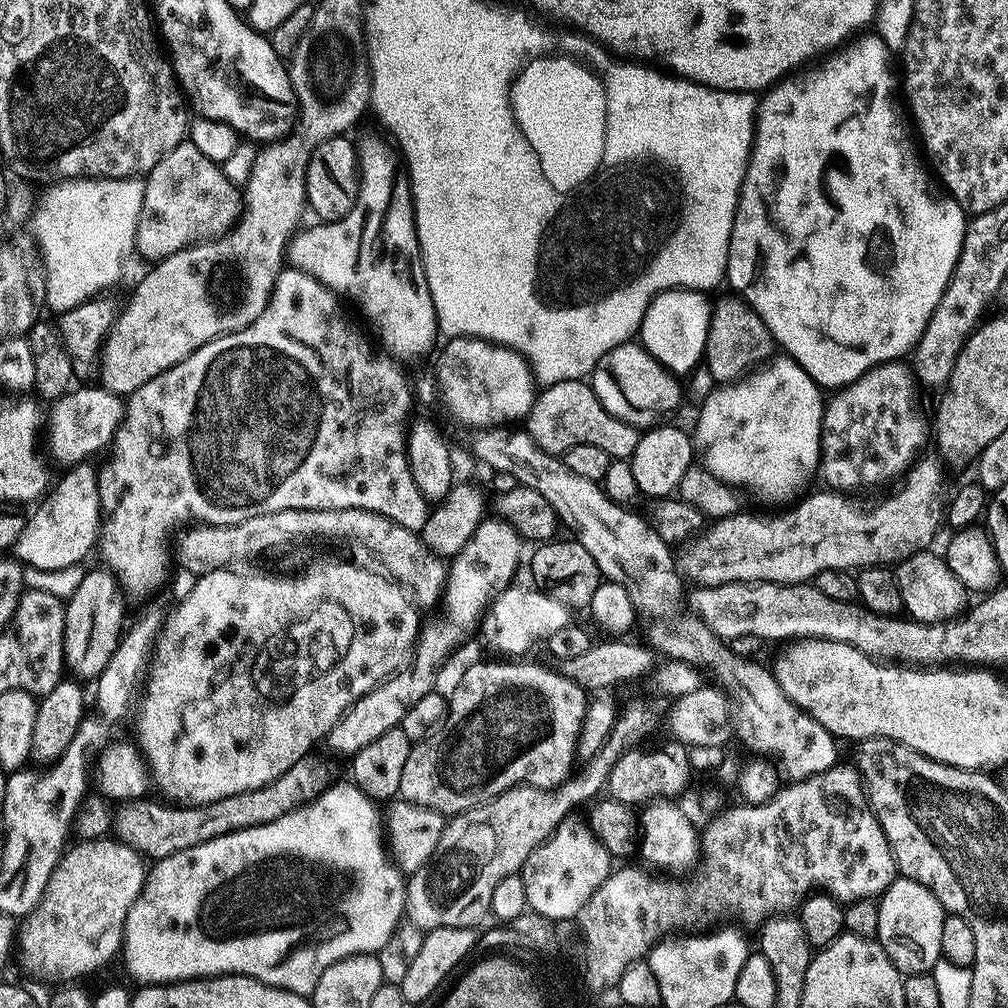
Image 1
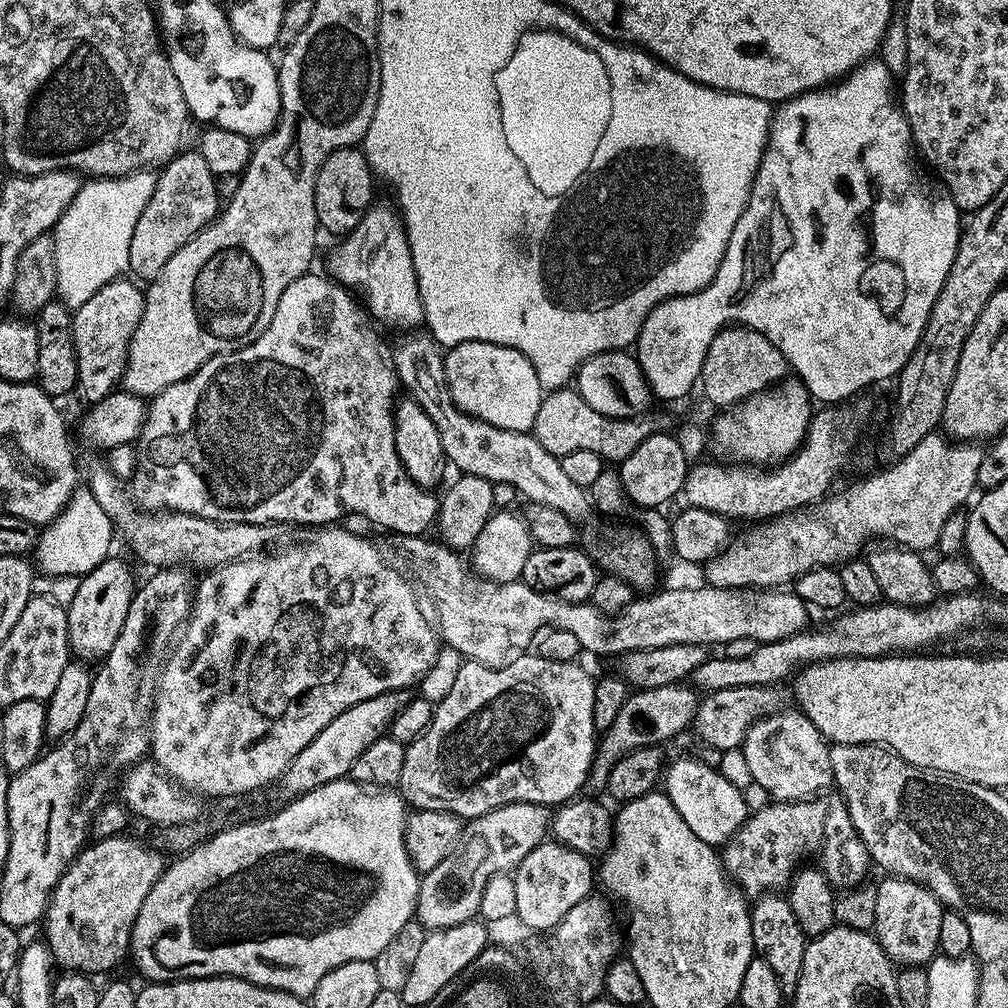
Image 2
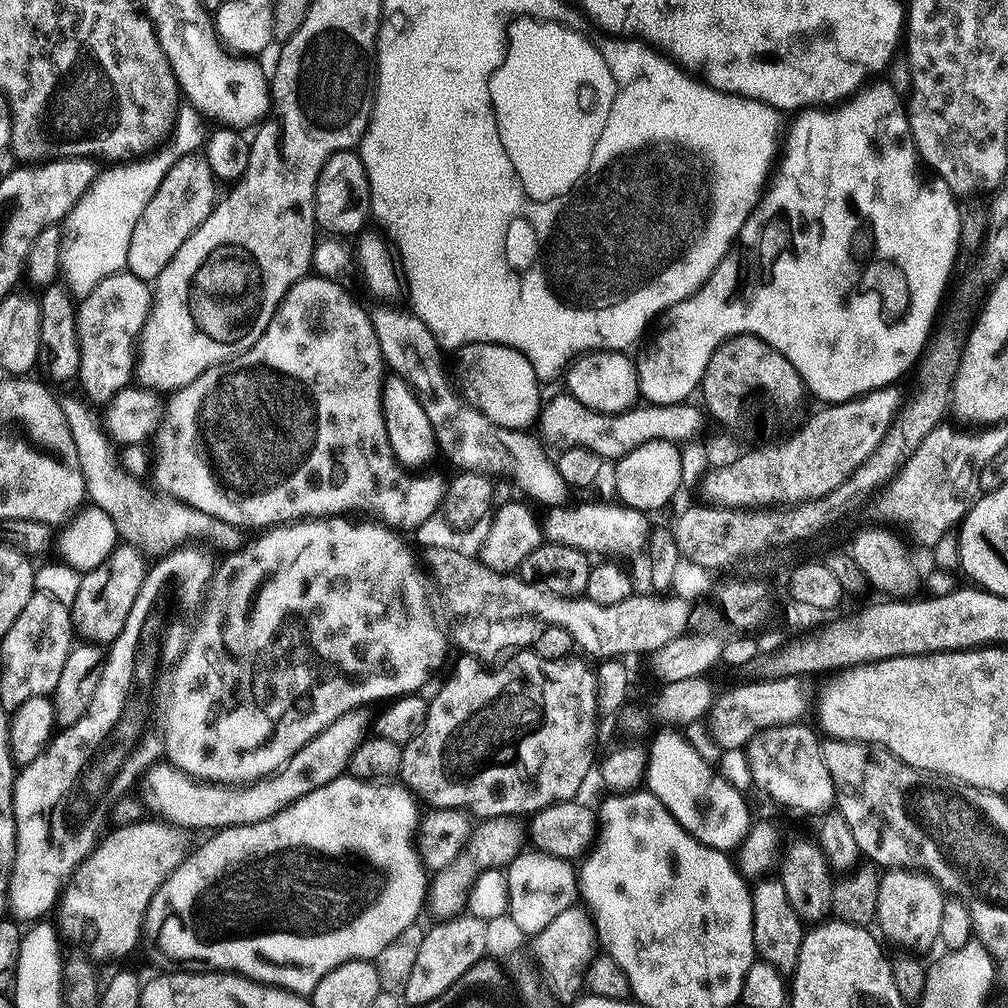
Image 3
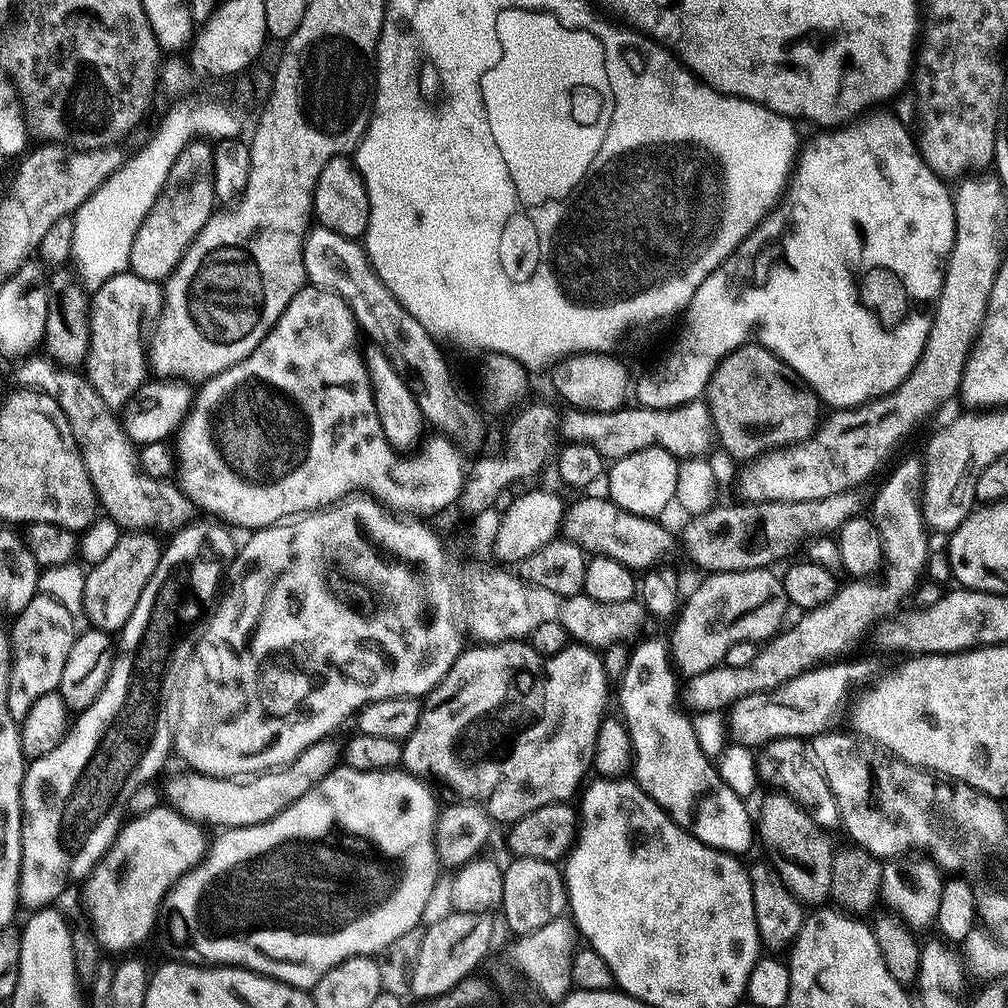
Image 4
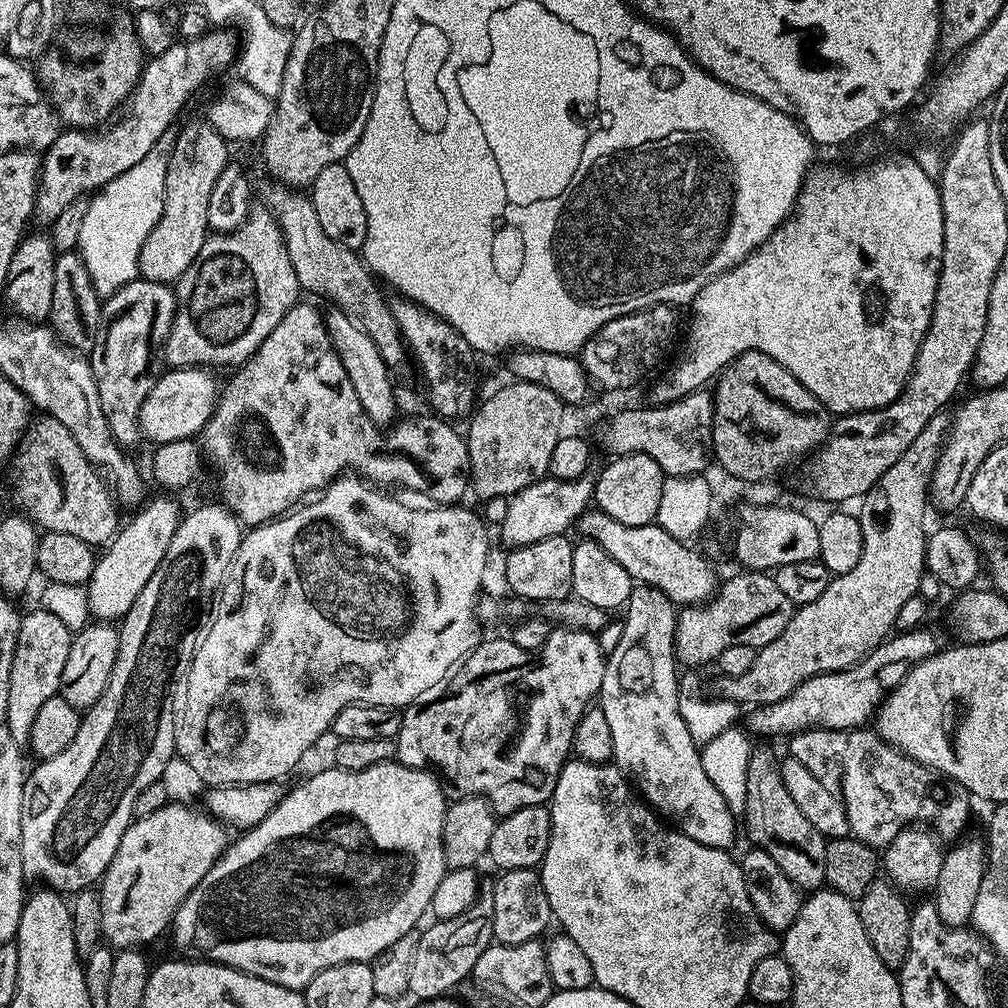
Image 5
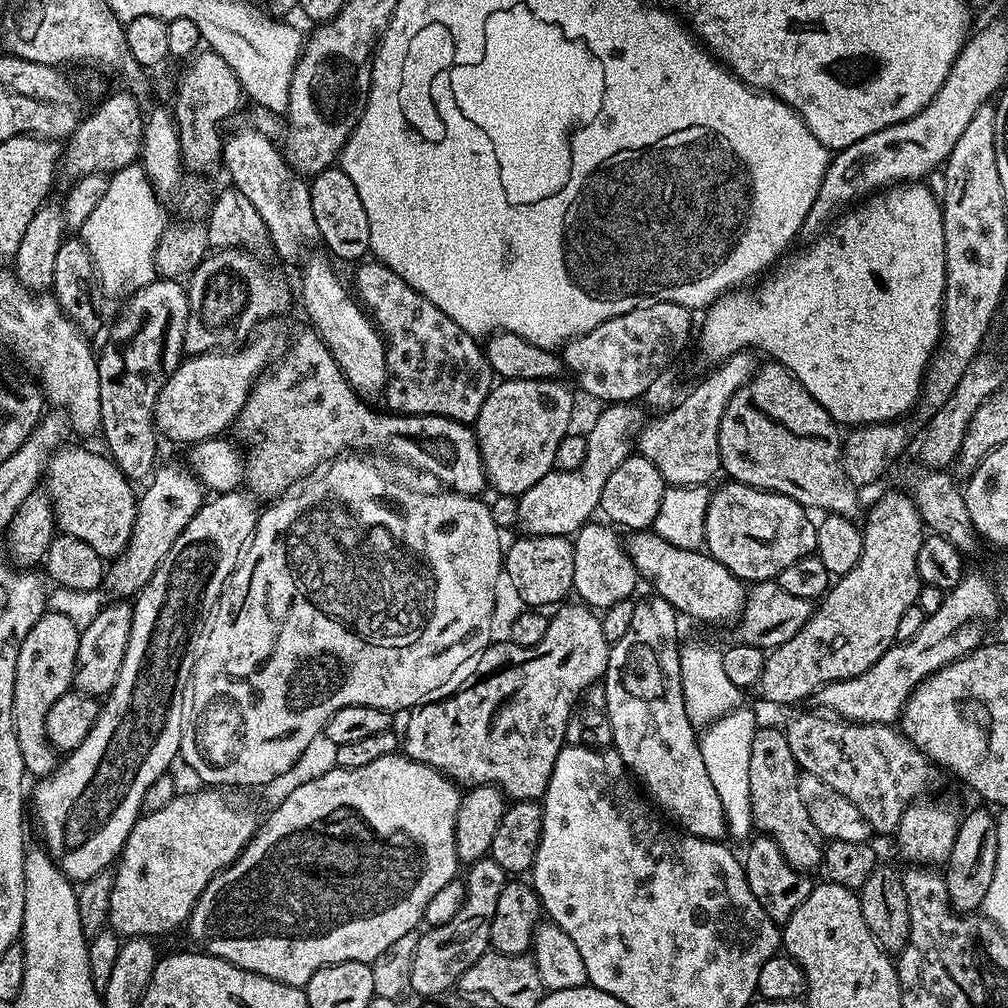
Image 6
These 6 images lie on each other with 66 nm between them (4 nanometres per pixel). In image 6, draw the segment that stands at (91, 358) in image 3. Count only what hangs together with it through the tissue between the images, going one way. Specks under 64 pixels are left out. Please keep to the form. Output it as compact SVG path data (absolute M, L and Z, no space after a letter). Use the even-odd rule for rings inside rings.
M157 278L146 287L135 289L124 302L124 309L104 349L99 349L96 362L102 410L100 432L108 443L107 455L112 457L122 474L133 482L144 482L151 477L158 464L156 399L166 379L164 364L175 366L185 355L188 294L179 279Z

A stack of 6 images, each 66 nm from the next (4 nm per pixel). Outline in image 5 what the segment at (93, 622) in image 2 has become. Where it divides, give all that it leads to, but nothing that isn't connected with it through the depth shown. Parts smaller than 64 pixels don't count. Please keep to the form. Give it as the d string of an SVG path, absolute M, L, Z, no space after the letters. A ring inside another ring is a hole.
M162 494L157 500L149 499L143 506L137 507L132 521L125 523L112 537L110 543L99 553L94 574L86 585L89 613L93 612L100 622L120 622L141 603L140 595L149 591L156 580L158 566L170 550L170 542L178 530L182 511L171 500L171 495Z

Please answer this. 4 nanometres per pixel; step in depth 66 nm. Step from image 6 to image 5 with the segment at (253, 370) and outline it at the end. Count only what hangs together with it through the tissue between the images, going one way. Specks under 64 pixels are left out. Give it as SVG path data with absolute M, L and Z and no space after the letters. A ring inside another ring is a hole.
M207 367L172 368L164 377L157 379L152 385L150 394L146 394L146 402L142 402L140 411L140 431L143 439L153 440L153 445L191 440L203 433L206 422L216 409L218 384Z

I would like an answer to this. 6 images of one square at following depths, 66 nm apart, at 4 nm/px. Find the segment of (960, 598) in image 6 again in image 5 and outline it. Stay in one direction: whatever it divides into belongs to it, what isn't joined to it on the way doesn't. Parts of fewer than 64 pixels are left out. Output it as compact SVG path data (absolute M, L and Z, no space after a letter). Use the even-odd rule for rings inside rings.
M928 626L897 631L889 635L870 655L859 660L853 668L815 676L802 682L802 686L782 698L782 702L753 707L749 711L752 713L746 723L747 731L752 734L757 732L760 736L780 736L783 732L795 734L817 726L841 730L864 728L867 720L869 723L877 715L884 697L902 683L908 671L941 651L941 648L939 634L931 632Z

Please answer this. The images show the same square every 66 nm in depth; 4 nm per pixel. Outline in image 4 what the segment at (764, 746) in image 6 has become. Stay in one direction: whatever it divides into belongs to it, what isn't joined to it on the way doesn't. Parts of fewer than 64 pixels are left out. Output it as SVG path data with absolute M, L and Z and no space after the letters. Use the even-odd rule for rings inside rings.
M779 791L772 793L760 804L758 840L769 852L772 867L778 870L784 885L808 906L820 906L831 897L830 874L834 843L827 831L812 821L812 816L791 796Z

